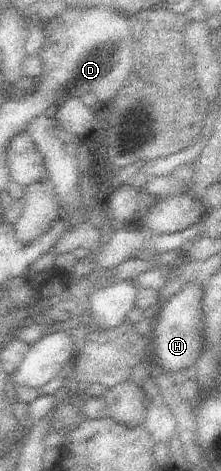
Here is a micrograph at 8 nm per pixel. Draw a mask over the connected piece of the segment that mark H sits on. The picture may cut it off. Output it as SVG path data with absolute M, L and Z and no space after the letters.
M185 283L162 306L153 320L155 327L155 355L157 363L167 369L167 373L179 371L181 375L187 367L195 365L201 347L203 347L203 315L201 315L201 297L203 286L197 283Z

